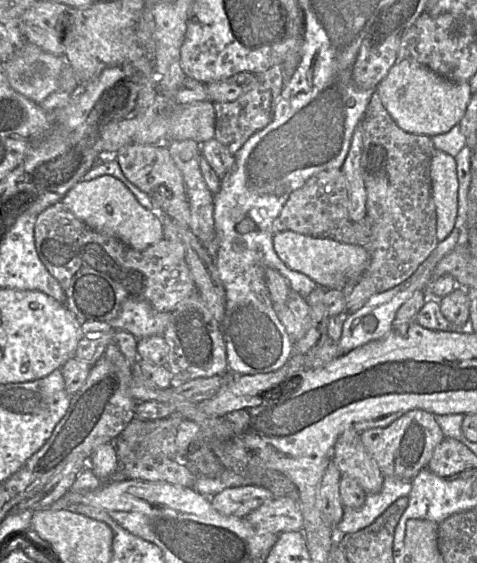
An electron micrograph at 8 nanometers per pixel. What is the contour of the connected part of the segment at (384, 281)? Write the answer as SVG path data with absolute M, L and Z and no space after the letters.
M377 90L373 91L362 123L364 136L360 164L367 192L367 217L371 224L369 245L363 247L368 250L370 260L362 274L342 287L346 301L345 315L360 309L371 296L390 290L408 279L439 242L436 236L436 207L432 198L430 176L435 149L431 137L401 129L383 106Z

